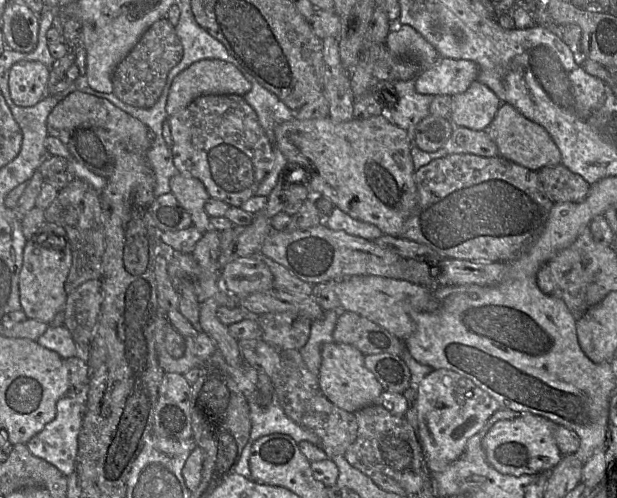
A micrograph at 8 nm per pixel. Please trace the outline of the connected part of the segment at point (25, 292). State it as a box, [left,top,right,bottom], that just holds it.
[19,221,72,325]

